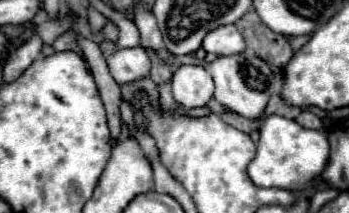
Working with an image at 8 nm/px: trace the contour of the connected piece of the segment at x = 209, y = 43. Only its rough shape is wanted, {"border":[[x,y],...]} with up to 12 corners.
{"border":[[219,26],[203,38],[205,52],[237,54],[245,50],[239,30]]}

